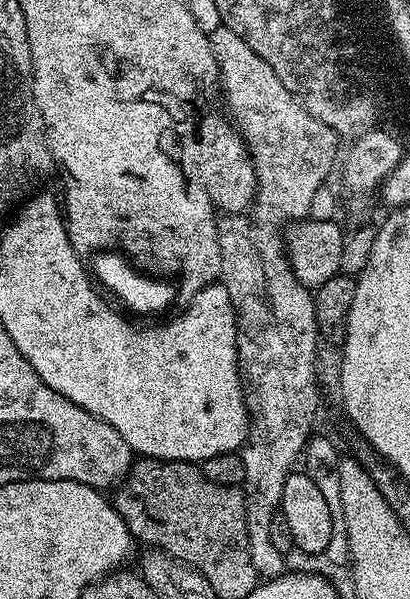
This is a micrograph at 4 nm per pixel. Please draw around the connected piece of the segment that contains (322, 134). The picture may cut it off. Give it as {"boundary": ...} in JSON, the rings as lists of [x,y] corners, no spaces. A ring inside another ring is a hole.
{"boundary":[[[218,25],[215,31],[209,32],[210,44],[214,50],[214,56],[218,59],[218,77],[220,80],[221,90],[224,92],[224,107],[228,112],[229,118],[232,120],[237,132],[241,135],[242,140],[246,143],[246,149],[250,152],[250,158],[254,160],[254,200],[248,213],[234,213],[217,224],[217,245],[222,250],[222,274],[220,281],[228,289],[228,297],[232,297],[232,305],[234,313],[238,321],[238,373],[242,377],[242,390],[246,393],[246,412],[250,414],[250,433],[241,448],[240,454],[244,461],[244,494],[246,497],[246,528],[248,529],[248,549],[252,557],[252,565],[256,565],[259,576],[263,580],[274,579],[276,576],[283,574],[287,570],[288,564],[285,563],[284,553],[280,549],[276,549],[276,545],[272,545],[272,533],[270,525],[272,517],[279,514],[282,498],[284,497],[284,481],[295,470],[294,462],[299,462],[300,456],[306,450],[306,440],[311,438],[312,430],[310,426],[314,423],[314,418],[318,415],[318,375],[314,372],[314,362],[318,359],[318,343],[320,344],[320,336],[318,334],[318,326],[316,325],[316,309],[314,308],[314,297],[311,288],[305,287],[296,277],[296,273],[292,273],[290,263],[286,259],[286,240],[284,232],[287,230],[291,221],[297,221],[307,218],[310,214],[310,206],[312,205],[312,197],[316,193],[316,189],[320,189],[327,182],[326,179],[330,175],[330,170],[335,170],[336,160],[340,155],[340,147],[338,151],[338,143],[340,136],[332,129],[328,129],[328,125],[324,125],[324,121],[316,121],[316,117],[312,117],[312,113],[308,113],[308,109],[304,109],[304,105],[300,105],[300,101],[292,93],[288,93],[288,89],[284,89],[284,81],[280,81],[280,77],[276,77],[276,73],[272,69],[272,65],[268,65],[268,61],[264,61],[264,57],[260,57],[260,53],[256,53],[252,49],[252,45],[248,45],[240,37],[236,37],[236,33],[232,33],[232,29]]]}

